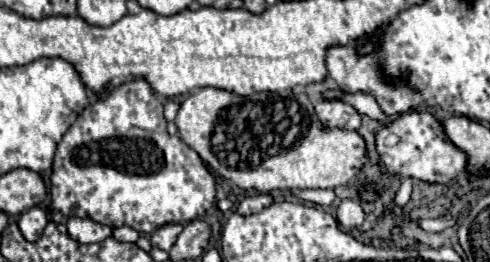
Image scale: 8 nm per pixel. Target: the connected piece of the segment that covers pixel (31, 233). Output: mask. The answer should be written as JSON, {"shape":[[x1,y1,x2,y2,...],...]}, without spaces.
{"shape":[[38,206,22,212,18,218,18,228,28,242,36,242,42,236,42,230,46,228,46,224,48,224,46,212,40,210]]}

